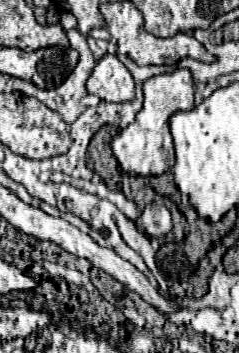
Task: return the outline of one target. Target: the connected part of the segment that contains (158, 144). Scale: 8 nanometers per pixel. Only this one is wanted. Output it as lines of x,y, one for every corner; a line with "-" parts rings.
177,68
169,74
149,78
143,84
143,92
145,92
143,108
139,110
135,122
129,124
125,130
121,130
113,138
111,148
113,148
115,158
119,160
119,166
125,172
137,174
137,176
157,176
157,174
167,172
175,162
173,138
169,132
169,116
177,110
191,110
193,108
195,82
193,82
193,76
187,68

